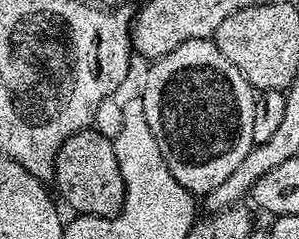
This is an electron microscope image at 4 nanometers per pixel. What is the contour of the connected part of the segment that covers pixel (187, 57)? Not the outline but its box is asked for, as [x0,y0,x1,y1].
[144,39,257,194]

